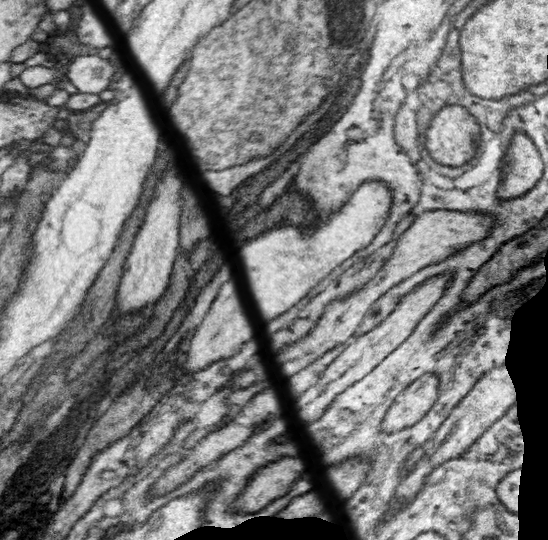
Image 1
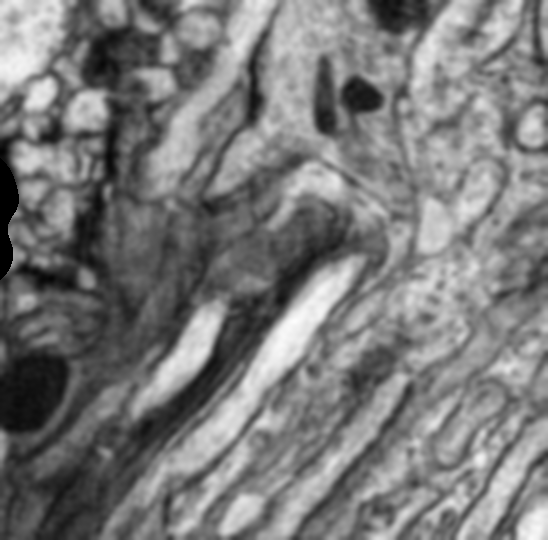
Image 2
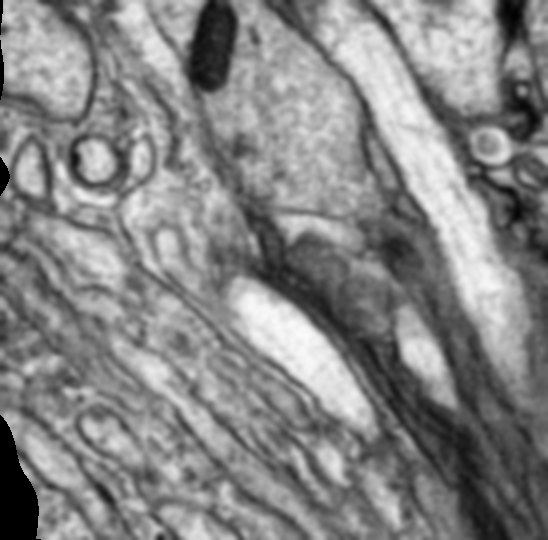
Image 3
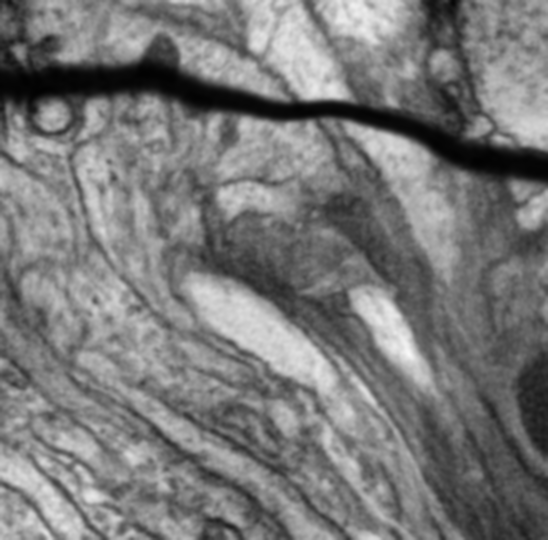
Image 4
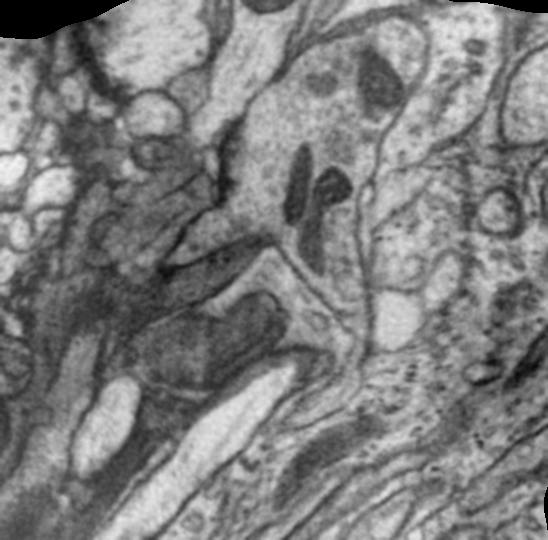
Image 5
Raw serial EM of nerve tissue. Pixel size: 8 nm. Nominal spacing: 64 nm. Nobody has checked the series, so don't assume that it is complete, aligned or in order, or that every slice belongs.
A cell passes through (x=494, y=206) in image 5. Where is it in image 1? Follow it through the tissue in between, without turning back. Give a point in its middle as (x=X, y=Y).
(x=451, y=141)

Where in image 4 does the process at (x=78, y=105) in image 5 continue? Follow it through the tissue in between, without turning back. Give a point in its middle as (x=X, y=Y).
(x=445, y=66)

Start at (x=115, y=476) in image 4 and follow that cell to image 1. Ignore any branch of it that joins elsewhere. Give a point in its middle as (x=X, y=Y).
(x=415, y=401)

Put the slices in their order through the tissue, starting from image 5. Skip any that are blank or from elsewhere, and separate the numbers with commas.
5, 2, 4, 3, 1

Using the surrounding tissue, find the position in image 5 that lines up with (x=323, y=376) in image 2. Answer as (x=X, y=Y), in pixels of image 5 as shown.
(x=261, y=468)

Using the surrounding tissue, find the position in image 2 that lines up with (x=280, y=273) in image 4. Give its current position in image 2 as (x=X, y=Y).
(x=284, y=258)

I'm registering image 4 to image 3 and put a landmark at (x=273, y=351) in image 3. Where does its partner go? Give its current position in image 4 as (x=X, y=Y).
(x=222, y=329)

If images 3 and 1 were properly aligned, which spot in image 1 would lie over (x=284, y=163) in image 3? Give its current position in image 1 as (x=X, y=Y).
(x=251, y=122)

